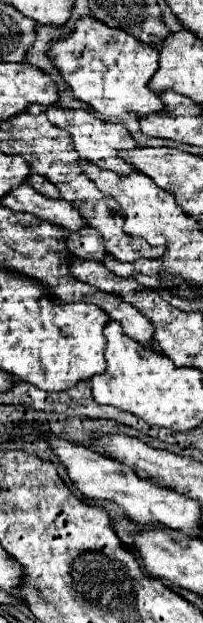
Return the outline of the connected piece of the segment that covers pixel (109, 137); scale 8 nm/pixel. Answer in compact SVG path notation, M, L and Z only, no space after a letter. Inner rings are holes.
M30 105L26 109L28 113L32 115L38 115L38 113L46 113L50 123L54 123L58 129L64 129L70 133L70 139L72 139L72 147L80 153L80 157L100 165L102 169L110 169L114 173L132 173L134 169L124 163L120 157L118 157L118 151L120 149L132 149L136 147L136 141L130 137L130 133L122 127L122 125L114 125L114 123L108 123L108 121L100 121L98 117L94 117L92 111L84 111L84 109L62 109L62 107L56 107L56 105L50 105L46 109L42 109L42 105Z

